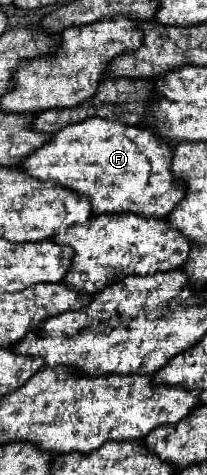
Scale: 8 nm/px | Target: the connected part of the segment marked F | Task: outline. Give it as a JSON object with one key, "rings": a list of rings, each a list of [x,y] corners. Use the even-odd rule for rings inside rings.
{"rings":[[[87,118],[85,122],[65,126],[63,130],[53,134],[53,138],[43,148],[39,148],[35,154],[23,160],[21,168],[37,180],[57,180],[69,190],[89,196],[95,214],[131,212],[145,218],[149,216],[165,218],[185,198],[185,182],[173,174],[171,160],[173,160],[171,144],[165,142],[161,136],[157,136],[153,130],[103,118]]]}

